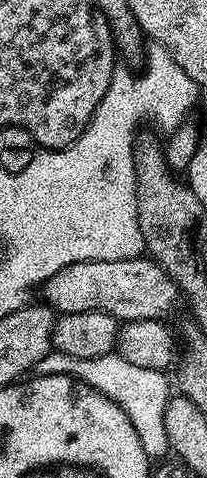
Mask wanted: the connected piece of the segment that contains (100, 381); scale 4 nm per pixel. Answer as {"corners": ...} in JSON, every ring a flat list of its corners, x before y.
{"corners":[[50,354,41,361,39,372,42,376,51,374,68,374,80,383,89,385,96,392,101,392,111,402,118,404,131,418,131,426,135,426,135,434,139,434,143,450,151,458,170,455,167,442,167,430,163,426,163,414,167,410,167,402,171,395,168,375,161,371,158,376,137,376,137,366,121,368,121,360,117,362,101,362,100,360,73,360,70,356]]}

